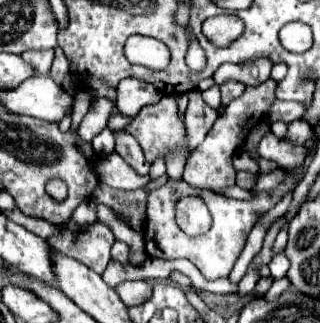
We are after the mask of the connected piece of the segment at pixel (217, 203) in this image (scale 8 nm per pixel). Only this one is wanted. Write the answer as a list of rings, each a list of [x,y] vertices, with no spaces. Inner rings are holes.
[[[304,163],[296,165],[294,169],[288,169],[280,185],[276,185],[272,191],[266,191],[266,193],[258,193],[258,195],[254,193],[252,199],[248,199],[248,201],[228,199],[228,197],[216,195],[216,193],[206,191],[206,189],[196,189],[196,187],[190,187],[188,183],[184,183],[182,179],[168,181],[166,185],[150,191],[148,201],[146,201],[146,215],[148,217],[146,217],[146,227],[144,227],[144,243],[146,243],[148,257],[156,257],[156,259],[186,257],[210,281],[220,279],[220,277],[228,277],[228,273],[232,271],[240,251],[244,249],[246,237],[248,237],[250,229],[254,227],[256,219],[262,213],[266,213],[268,209],[272,209],[286,193],[294,191],[294,187],[298,183],[298,175],[304,173],[302,167],[304,167]],[[182,197],[200,197],[206,203],[206,207],[208,207],[208,211],[212,215],[212,225],[210,225],[208,233],[190,237],[184,231],[180,231],[180,227],[176,223],[176,203]]]

